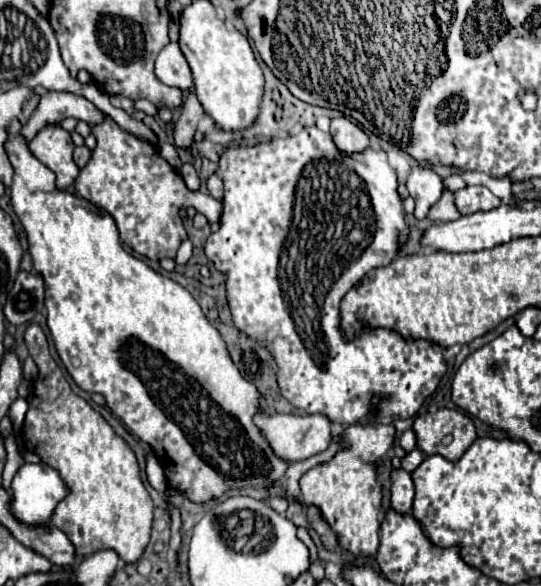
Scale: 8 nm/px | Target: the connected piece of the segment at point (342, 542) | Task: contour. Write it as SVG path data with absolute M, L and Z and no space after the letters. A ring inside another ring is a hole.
M377 423L377 427L371 425L353 425L347 431L343 431L343 439L349 443L347 449L339 451L329 463L325 465L317 465L313 469L309 469L303 477L301 477L301 495L303 495L303 503L305 505L313 505L319 509L321 517L327 521L327 525L331 527L331 531L337 537L339 549L353 553L355 557L375 557L379 551L379 543L381 543L381 525L379 525L379 509L381 509L381 489L375 481L377 469L373 467L375 461L379 461L381 457L387 455L391 443L393 443L393 425L385 425L385 423Z

